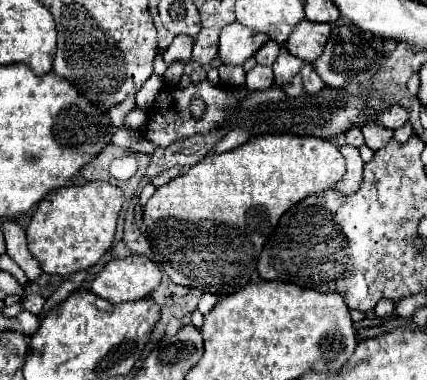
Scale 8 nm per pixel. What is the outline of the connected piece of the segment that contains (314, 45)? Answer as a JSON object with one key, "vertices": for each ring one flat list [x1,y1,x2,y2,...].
{"vertices":[[302,20,296,26,296,30,288,36,286,48,296,58,312,64,312,60,320,58,320,52,324,50,328,36,330,36,330,24]]}

